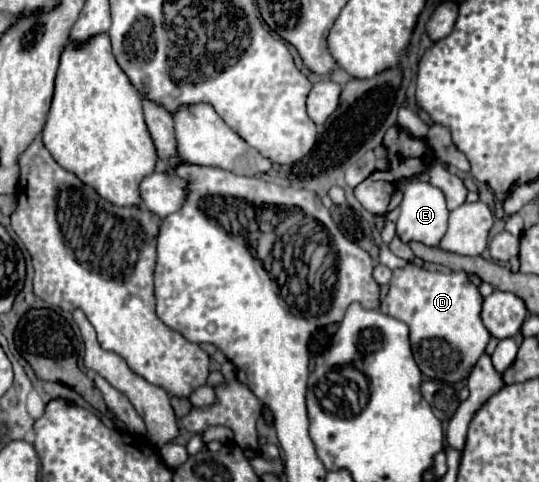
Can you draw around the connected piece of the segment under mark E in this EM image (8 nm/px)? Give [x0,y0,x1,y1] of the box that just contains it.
[397,182,447,246]

